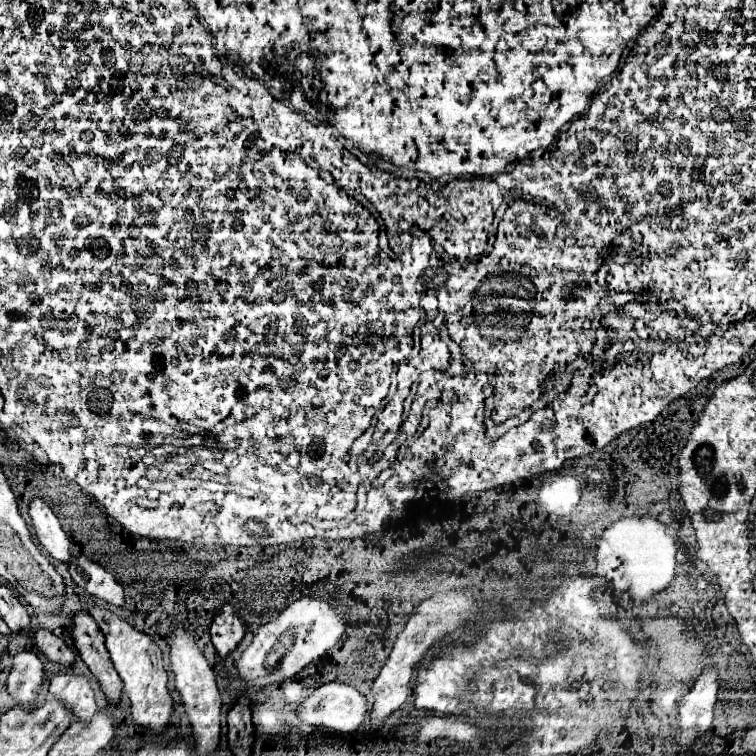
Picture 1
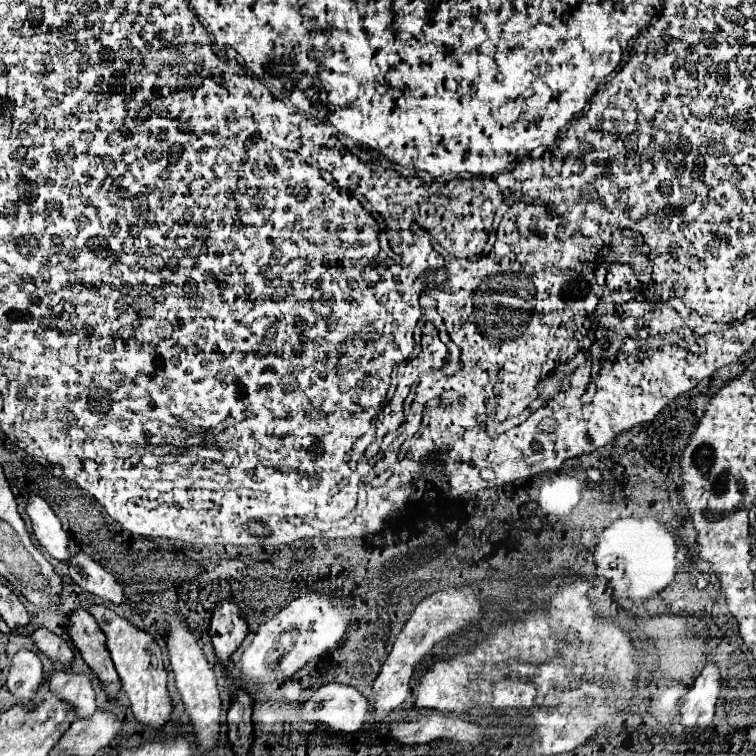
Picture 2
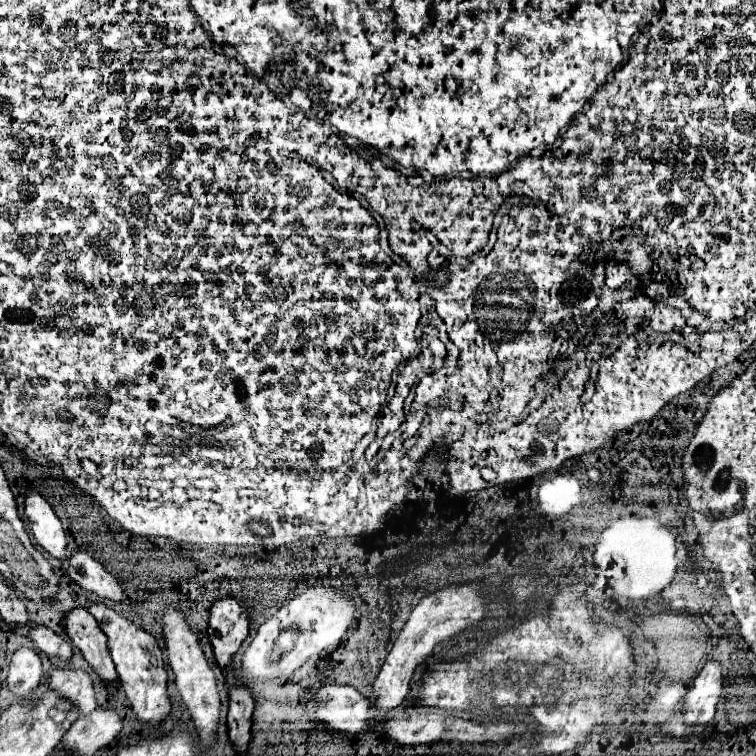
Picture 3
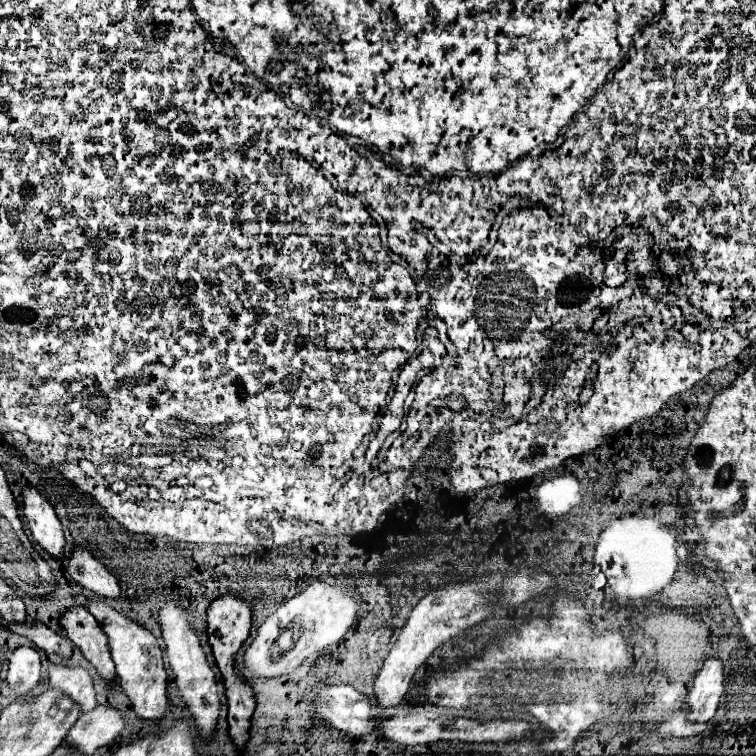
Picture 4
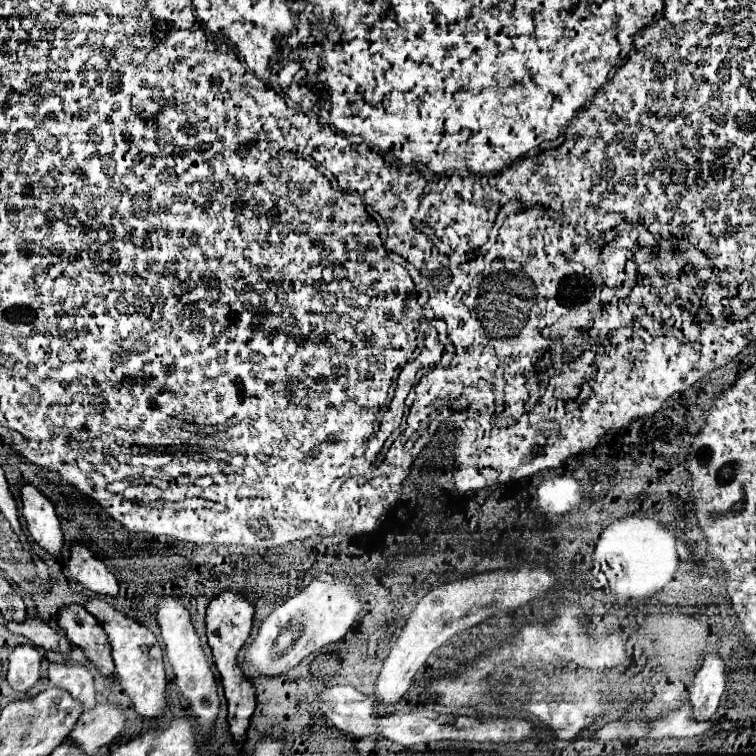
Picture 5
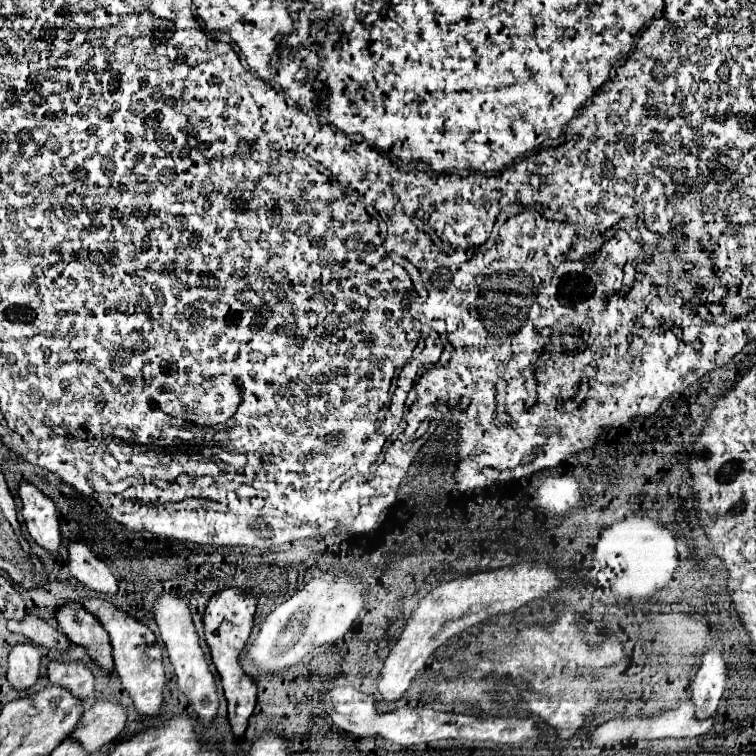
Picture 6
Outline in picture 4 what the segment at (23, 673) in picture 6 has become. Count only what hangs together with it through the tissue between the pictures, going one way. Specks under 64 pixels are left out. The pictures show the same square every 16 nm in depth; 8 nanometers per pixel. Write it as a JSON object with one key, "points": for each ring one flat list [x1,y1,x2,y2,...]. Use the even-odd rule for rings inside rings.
{"points":[[18,648,10,656,8,686,16,692,18,698,30,698,30,690,40,682,42,666,40,652,34,648]]}

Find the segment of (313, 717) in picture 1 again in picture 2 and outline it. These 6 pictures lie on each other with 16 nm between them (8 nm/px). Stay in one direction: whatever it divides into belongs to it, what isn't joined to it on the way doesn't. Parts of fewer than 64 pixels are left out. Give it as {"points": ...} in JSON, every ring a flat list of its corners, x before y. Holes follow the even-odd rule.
{"points":[[324,684,302,706,302,720,324,724,336,732,356,734,366,726,368,702,352,686]]}

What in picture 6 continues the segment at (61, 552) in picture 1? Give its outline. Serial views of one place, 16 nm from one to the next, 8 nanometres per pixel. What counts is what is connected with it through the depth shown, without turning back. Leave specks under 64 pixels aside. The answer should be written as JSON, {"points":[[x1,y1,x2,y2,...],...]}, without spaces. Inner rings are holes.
{"points":[[22,482,18,494,22,500,22,516,30,536,48,552,58,554,62,544,62,532,54,502,30,482]]}

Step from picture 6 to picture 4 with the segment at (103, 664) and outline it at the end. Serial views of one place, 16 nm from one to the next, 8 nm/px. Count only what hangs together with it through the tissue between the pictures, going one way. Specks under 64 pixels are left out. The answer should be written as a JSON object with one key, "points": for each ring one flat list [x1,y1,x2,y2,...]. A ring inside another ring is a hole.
{"points":[[74,606,62,614,60,624,66,630,66,636,74,642,74,646,78,646,84,658,96,668,96,672,104,680,110,680,110,682,116,680,108,638,104,636,104,630,96,624,96,618,90,616,86,608]]}

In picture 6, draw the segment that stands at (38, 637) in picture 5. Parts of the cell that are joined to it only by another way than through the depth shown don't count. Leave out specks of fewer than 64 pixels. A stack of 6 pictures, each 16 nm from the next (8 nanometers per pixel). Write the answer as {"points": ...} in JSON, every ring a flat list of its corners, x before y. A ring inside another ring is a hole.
{"points":[[26,614,24,620,10,620,8,630,16,634,24,634,28,640,32,640,38,646,44,646,48,650,60,650,68,652,70,640,56,628,52,628,46,620,42,620,36,614]]}

